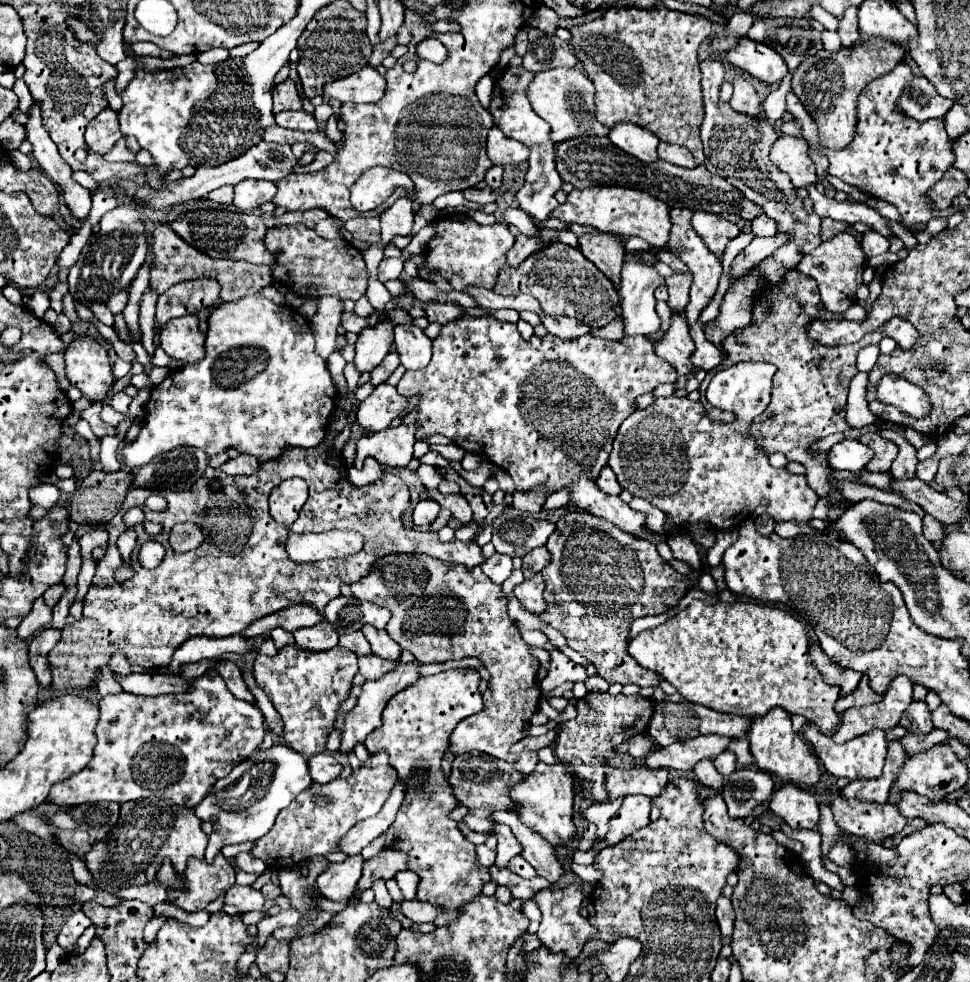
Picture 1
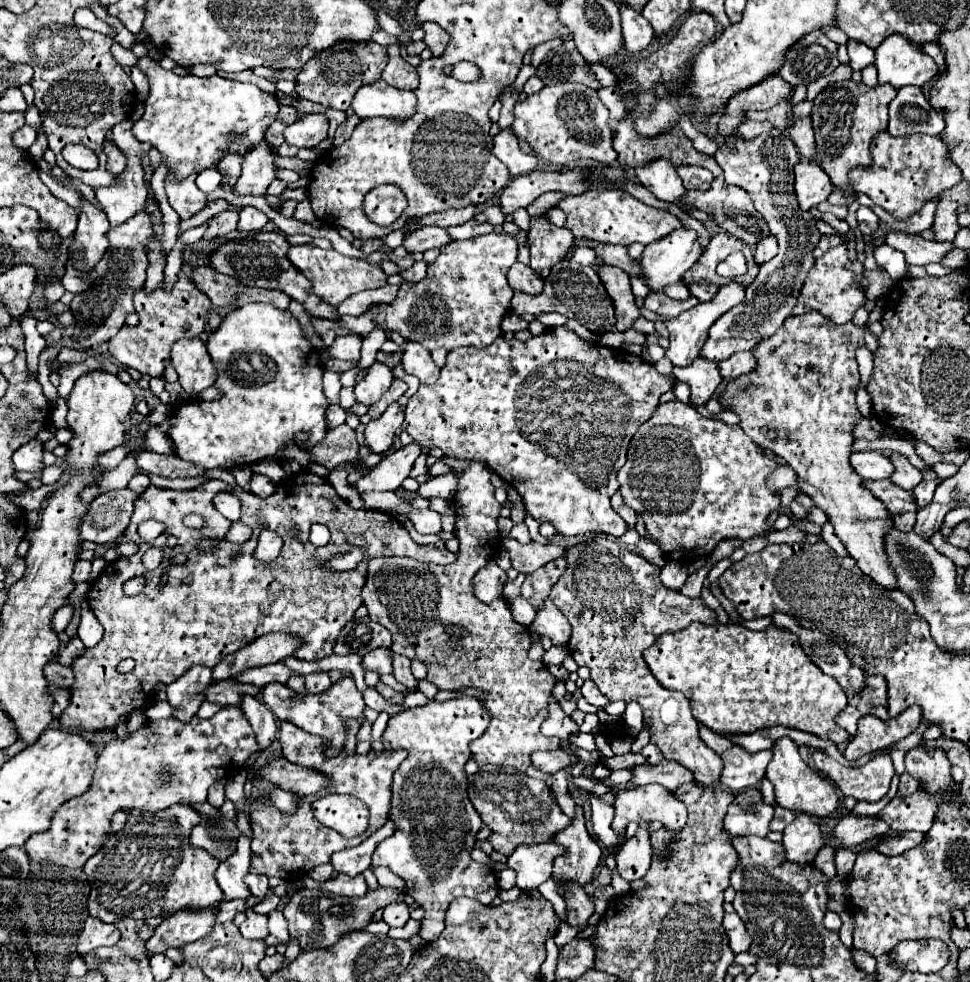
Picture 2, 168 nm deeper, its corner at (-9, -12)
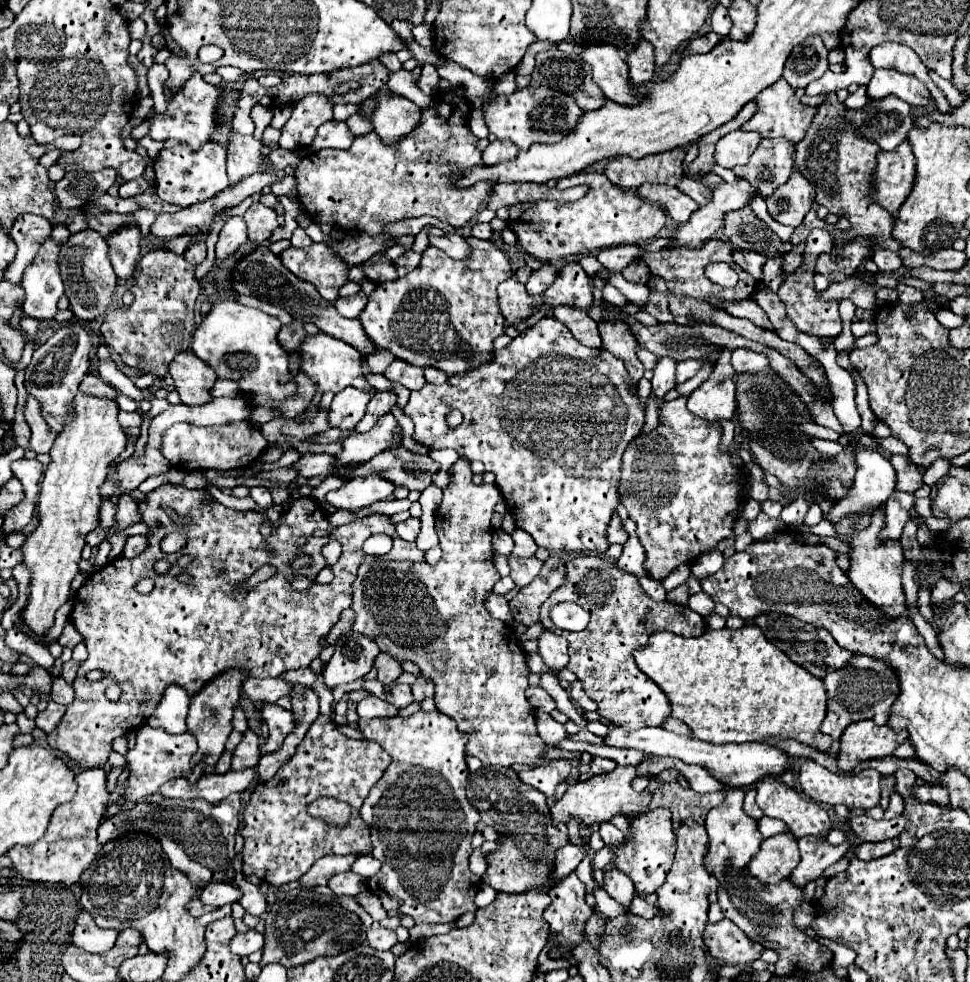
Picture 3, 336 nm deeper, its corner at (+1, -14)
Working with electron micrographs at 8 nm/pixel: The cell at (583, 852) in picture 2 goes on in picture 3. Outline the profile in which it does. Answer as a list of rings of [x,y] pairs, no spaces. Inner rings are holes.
[[[572,872],[556,882],[548,894],[552,902],[544,910],[544,920],[550,924],[550,932],[558,934],[558,944],[572,950],[576,942],[582,942],[584,924],[594,912],[584,900],[584,884],[578,880],[576,872]]]

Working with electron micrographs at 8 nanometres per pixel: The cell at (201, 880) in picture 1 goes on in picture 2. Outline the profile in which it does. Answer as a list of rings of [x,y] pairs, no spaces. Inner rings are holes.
[[[214,910],[208,914],[176,912],[172,918],[164,920],[146,942],[146,958],[152,958],[154,954],[166,954],[168,948],[182,948],[190,942],[196,942],[206,936],[214,924]]]

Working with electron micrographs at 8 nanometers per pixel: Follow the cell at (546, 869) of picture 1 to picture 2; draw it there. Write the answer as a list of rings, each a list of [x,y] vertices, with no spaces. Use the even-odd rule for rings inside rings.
[[[558,884],[558,892],[568,904],[568,924],[584,932],[590,926],[590,916],[594,914],[594,904],[590,902],[588,894],[584,888],[578,888],[578,884]]]

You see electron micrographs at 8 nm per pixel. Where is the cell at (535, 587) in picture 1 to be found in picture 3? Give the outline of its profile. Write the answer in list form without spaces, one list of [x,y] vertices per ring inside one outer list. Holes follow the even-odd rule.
[[[544,628],[544,632],[538,636],[538,652],[542,660],[552,670],[562,670],[568,664],[568,642],[564,636],[554,634],[552,630]]]

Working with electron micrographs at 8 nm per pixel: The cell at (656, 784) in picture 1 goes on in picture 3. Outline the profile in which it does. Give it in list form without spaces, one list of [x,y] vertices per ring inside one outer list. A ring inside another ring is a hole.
[[[656,808],[630,818],[630,838],[626,838],[616,848],[616,868],[620,868],[632,878],[636,892],[644,892],[644,894],[656,892],[656,888],[662,886],[672,866],[674,852],[676,852],[676,834],[672,830],[670,816],[672,816],[670,810]]]

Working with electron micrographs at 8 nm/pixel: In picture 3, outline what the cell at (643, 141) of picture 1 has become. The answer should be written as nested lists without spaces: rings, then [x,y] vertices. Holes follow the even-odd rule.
[[[644,184],[638,188],[638,196],[652,204],[662,206],[678,224],[686,222],[692,216],[692,212],[696,212],[700,208],[690,196],[684,196],[676,186]]]

